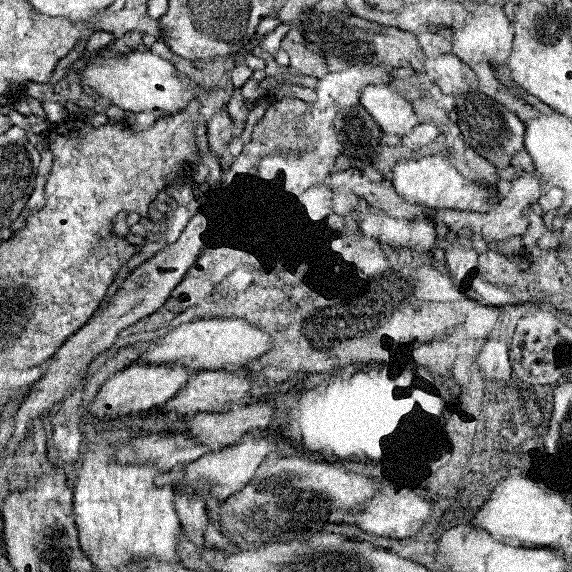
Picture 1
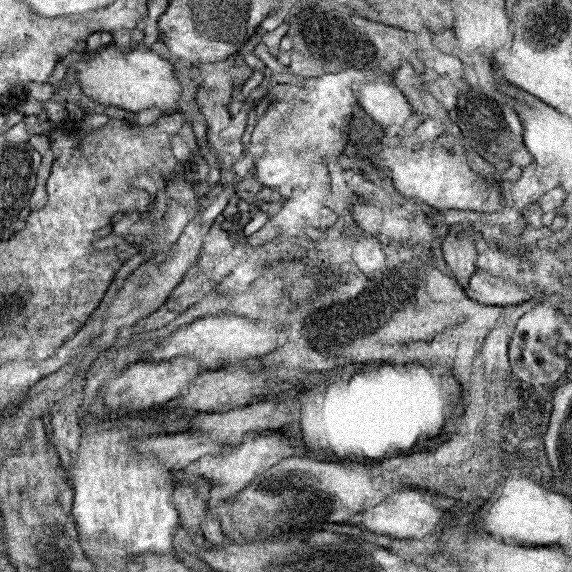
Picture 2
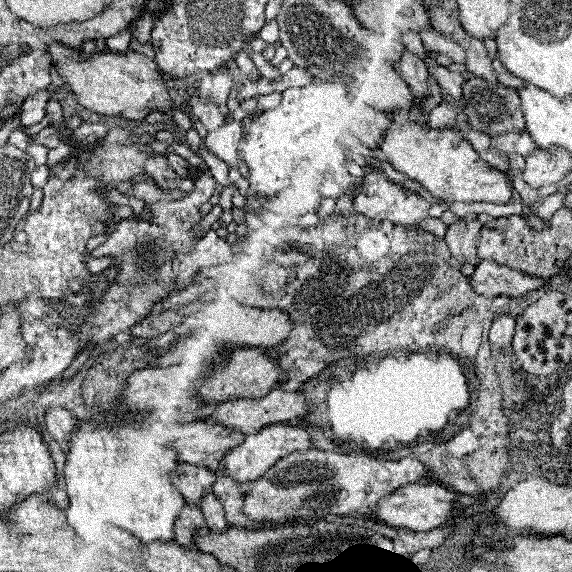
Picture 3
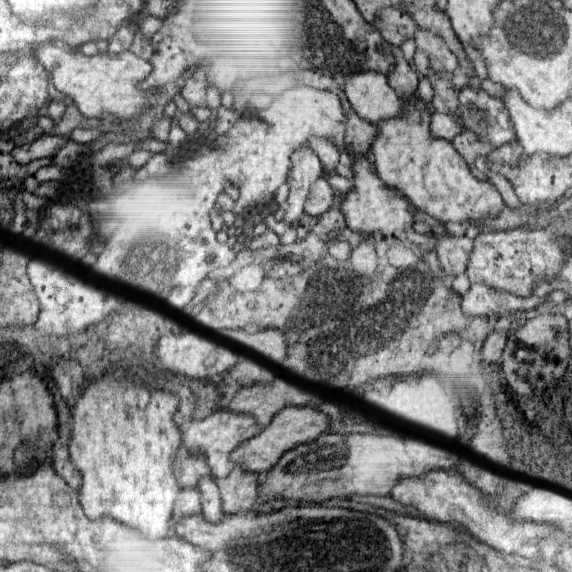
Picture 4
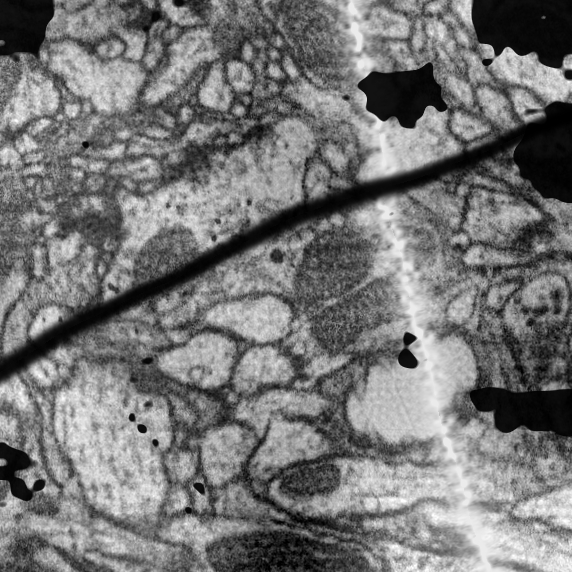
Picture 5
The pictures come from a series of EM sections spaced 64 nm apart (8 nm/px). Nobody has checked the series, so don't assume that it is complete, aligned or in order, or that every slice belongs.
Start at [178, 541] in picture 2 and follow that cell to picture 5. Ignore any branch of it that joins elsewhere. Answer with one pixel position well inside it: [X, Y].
[179, 502]

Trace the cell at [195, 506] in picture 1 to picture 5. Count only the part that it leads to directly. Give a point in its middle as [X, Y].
[182, 464]

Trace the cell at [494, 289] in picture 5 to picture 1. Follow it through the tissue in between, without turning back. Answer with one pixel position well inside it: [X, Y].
[494, 363]

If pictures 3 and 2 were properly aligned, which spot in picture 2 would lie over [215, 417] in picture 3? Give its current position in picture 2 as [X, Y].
[211, 425]

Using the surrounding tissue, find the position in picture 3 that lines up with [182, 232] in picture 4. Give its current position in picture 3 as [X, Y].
[183, 226]

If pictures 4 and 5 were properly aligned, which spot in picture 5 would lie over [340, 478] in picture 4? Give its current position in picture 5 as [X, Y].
[328, 501]

